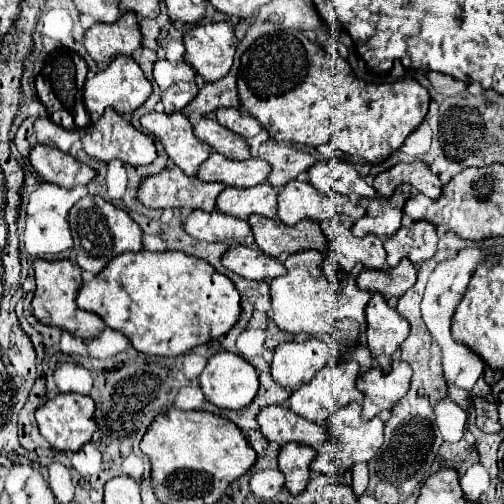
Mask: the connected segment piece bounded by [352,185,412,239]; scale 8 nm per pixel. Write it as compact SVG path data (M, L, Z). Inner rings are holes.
M400 185L388 199L384 197L360 199L358 203L366 209L366 215L352 225L352 235L366 237L374 233L380 239L392 237L400 229L402 207L410 199L410 193L412 193L410 185Z

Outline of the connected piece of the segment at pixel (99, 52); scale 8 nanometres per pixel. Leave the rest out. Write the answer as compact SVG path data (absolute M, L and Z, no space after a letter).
M126 13L116 23L104 25L94 23L88 33L84 47L88 55L96 61L98 69L108 67L108 63L120 55L130 57L142 45L142 35L138 29L136 15Z

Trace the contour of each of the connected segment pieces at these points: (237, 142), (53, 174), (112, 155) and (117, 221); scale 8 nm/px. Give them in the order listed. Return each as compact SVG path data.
M200 119L200 123L194 125L194 133L200 137L200 141L208 143L214 151L226 155L232 161L250 159L250 149L244 137L228 131L216 123L216 119Z
M44 145L32 147L30 163L42 181L60 185L64 189L84 187L96 177L96 171L92 167L80 163L68 153Z
M108 109L104 115L98 119L98 123L90 125L88 131L82 137L84 151L102 163L108 163L112 159L120 159L124 165L148 165L156 159L156 145L150 135L134 129L130 123L126 123L122 117L116 115L116 111Z
M98 195L82 197L70 211L70 229L74 237L76 263L90 273L100 273L116 255L126 251L142 251L142 229L130 215Z

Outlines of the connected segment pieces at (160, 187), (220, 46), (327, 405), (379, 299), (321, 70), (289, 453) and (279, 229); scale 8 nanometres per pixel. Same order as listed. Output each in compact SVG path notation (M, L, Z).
M178 167L164 169L140 183L138 199L150 209L202 209L212 211L224 183L204 183L198 177L184 175Z
M206 23L184 35L184 61L194 67L204 81L218 81L228 75L236 51L232 23Z
M350 361L350 363L340 363L336 367L324 367L316 373L316 379L312 379L310 383L302 385L300 389L296 389L292 395L290 395L290 409L296 413L296 415L302 415L304 419L308 421L314 421L314 423L326 423L328 415L332 415L334 411L346 407L348 403L356 401L360 403L362 399L362 391L356 387L356 379L360 375L360 365L356 361Z
M374 295L366 307L368 321L368 347L372 351L374 361L388 371L392 363L392 355L410 333L410 323L398 315L396 309L386 305L382 295Z
M296 29L264 35L248 49L248 59L240 69L238 95L242 105L262 123L270 137L312 147L334 143L342 153L358 155L368 163L382 163L388 159L424 121L430 103L428 91L412 77L382 85L356 79L346 59L340 55L330 55L326 49L322 49L318 43L312 43L302 31Z
M288 443L280 449L278 467L286 477L286 489L292 495L300 495L310 479L310 463L316 451L304 443Z
M252 215L248 219L260 251L270 257L280 257L282 253L298 253L304 249L326 249L326 235L320 229L320 223L302 219L296 225L284 225L280 219L268 219Z

